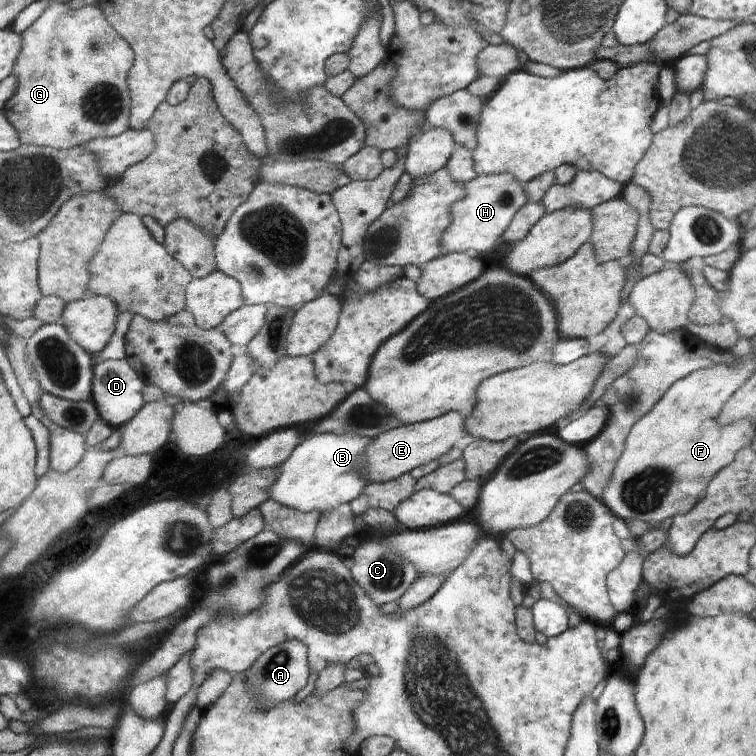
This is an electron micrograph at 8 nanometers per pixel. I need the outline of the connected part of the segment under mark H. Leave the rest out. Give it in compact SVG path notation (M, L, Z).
M512 173L497 175L477 175L466 184L465 198L453 207L453 224L443 237L445 252L476 250L482 256L484 252L492 252L498 238L511 224L520 210L528 203L525 184L522 184Z

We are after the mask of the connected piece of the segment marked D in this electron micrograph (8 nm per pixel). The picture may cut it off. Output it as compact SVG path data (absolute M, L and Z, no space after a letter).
M126 356L121 359L108 359L95 365L93 400L99 407L102 418L116 428L123 428L135 419L138 410L142 410L142 380L136 376L136 368Z

